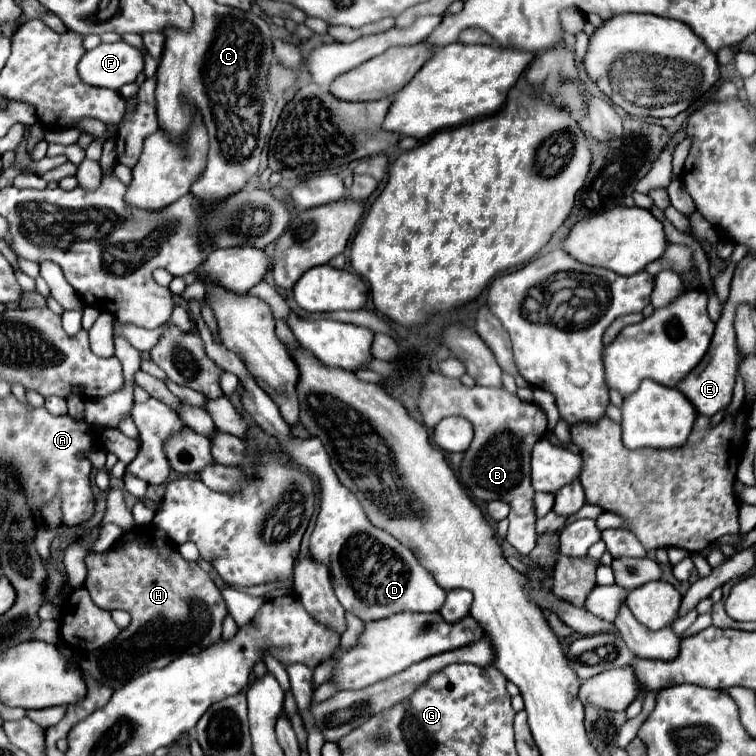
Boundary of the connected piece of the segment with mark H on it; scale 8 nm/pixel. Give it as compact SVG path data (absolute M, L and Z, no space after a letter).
M153 523L135 525L125 535L121 535L121 539L115 541L111 549L103 553L89 553L85 563L89 571L85 589L89 589L91 599L103 609L123 609L133 617L131 625L123 629L111 645L89 651L89 655L83 655L79 659L79 667L95 677L95 681L99 681L101 685L121 689L121 685L125 685L127 681L151 669L161 669L183 653L197 653L199 649L215 643L221 637L221 621L227 615L221 591L199 567L199 563L183 559L177 545L167 537L167 533L155 529Z

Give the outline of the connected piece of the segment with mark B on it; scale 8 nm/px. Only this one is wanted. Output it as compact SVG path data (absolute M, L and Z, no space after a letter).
M429 373L421 391L419 409L425 423L439 423L449 415L465 417L473 423L475 437L471 447L465 451L465 459L459 469L461 483L471 491L475 499L501 499L511 505L507 541L521 553L529 555L537 543L535 531L535 505L531 487L531 449L547 433L545 411L533 403L521 401L505 389L491 387L465 387L459 379Z

